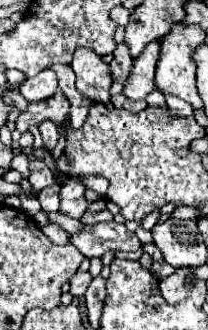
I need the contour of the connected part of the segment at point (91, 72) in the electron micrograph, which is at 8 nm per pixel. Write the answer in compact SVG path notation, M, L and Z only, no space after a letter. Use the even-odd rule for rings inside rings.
M80 48L74 52L74 60L70 64L76 72L76 90L94 102L110 104L110 86L112 76L110 68L102 58L88 48Z

